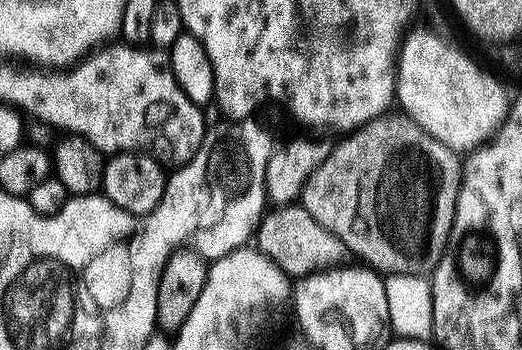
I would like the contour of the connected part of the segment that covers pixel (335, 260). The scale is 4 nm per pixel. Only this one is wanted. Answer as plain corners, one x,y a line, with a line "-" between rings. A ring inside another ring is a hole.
281,205
260,220
255,232
256,246
272,259
285,273
291,277
316,275
319,271
331,271
340,267
350,258
347,245
335,233
323,229
311,213
300,205

